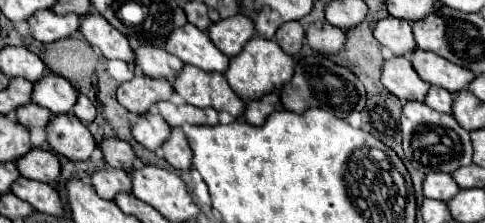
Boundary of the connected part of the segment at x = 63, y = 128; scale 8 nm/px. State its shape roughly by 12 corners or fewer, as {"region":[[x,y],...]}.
{"region":[[71,112],[53,116],[45,132],[69,160],[87,160],[97,148]]}

